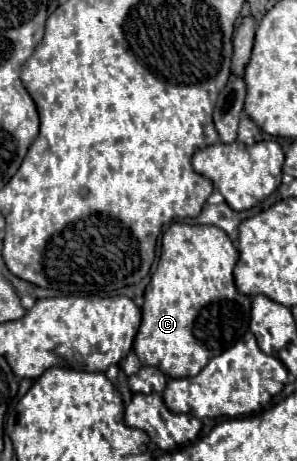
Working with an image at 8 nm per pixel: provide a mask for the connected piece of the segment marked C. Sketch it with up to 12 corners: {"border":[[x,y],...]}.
{"border":[[173,222],[133,352],[195,376],[249,330],[239,252]]}

